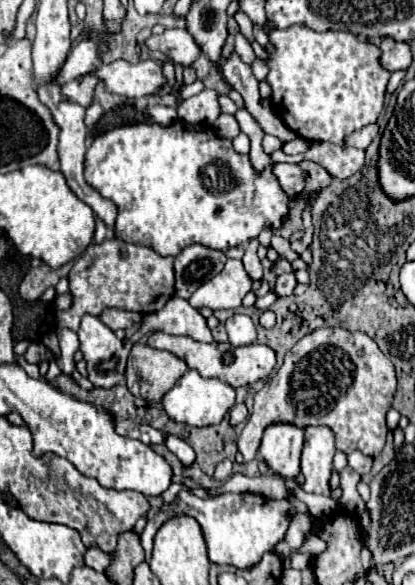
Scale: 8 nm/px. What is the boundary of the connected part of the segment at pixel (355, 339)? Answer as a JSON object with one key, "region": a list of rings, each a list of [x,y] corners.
{"region":[[[319,328],[307,336],[303,336],[287,354],[279,372],[265,382],[265,386],[255,394],[253,412],[237,440],[239,452],[245,462],[251,462],[257,456],[261,436],[265,428],[273,422],[291,422],[295,426],[329,426],[335,432],[337,450],[351,454],[353,450],[361,450],[363,454],[377,456],[385,446],[387,424],[385,414],[391,408],[395,394],[397,378],[391,360],[379,350],[375,340],[371,340],[363,332],[349,332],[345,328]]]}

